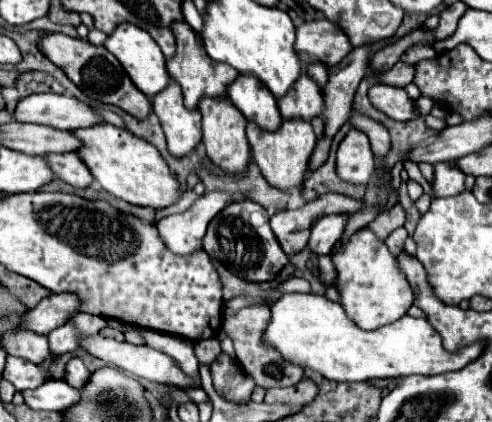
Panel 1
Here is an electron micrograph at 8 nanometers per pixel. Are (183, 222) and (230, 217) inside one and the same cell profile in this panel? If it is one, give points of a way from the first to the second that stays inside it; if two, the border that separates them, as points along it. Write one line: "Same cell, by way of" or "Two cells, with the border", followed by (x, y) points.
Two cells, with the border (203, 248), (202, 241), (212, 219), (224, 211), (228, 205), (236, 201), (246, 200), (247, 198)

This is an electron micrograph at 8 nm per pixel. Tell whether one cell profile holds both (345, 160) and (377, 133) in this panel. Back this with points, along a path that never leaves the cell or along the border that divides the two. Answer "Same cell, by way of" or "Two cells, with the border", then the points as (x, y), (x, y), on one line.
Two cells, with the border (353, 126), (356, 129), (359, 129), (360, 131), (366, 133), (371, 145), (371, 150), (374, 152), (374, 155), (376, 157)

